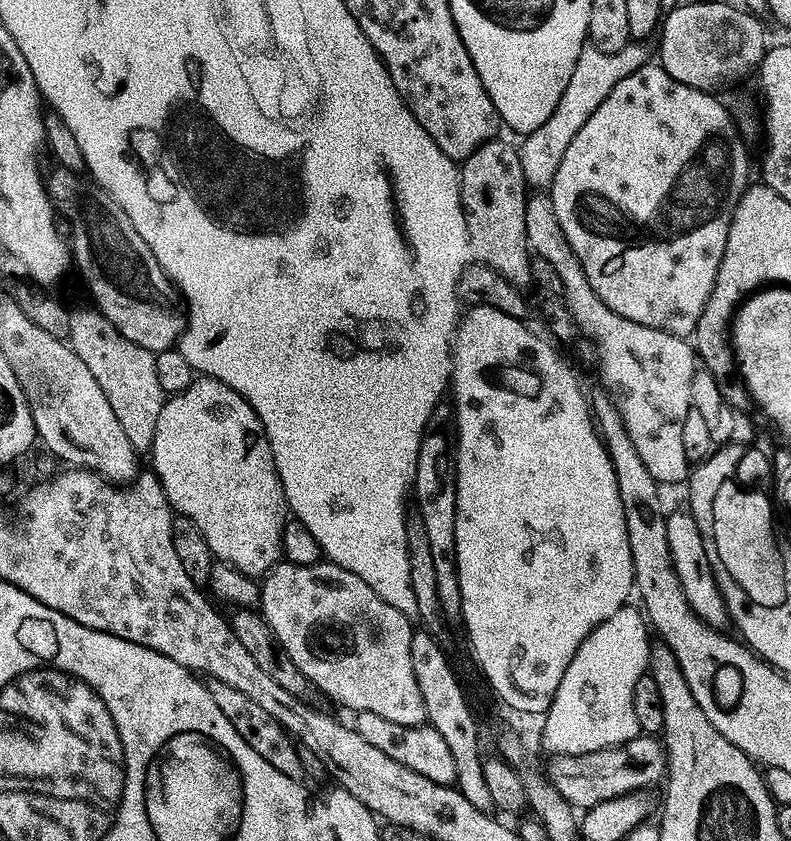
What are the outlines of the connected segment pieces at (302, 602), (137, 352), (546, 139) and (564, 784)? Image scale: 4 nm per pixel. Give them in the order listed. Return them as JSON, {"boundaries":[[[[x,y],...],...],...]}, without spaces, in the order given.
{"boundaries":[[[[287,562],[277,563],[268,569],[259,585],[258,611],[264,617],[268,624],[268,629],[276,637],[277,645],[282,649],[283,655],[306,674],[306,678],[312,684],[313,688],[324,692],[336,704],[341,704],[344,708],[349,708],[352,714],[358,712],[369,712],[370,714],[379,714],[380,717],[386,718],[386,722],[398,722],[398,726],[421,727],[426,721],[426,706],[422,706],[422,694],[418,694],[418,682],[414,682],[414,666],[410,666],[410,638],[414,631],[413,621],[408,620],[390,602],[382,602],[358,574],[350,574],[350,570],[339,568],[337,564],[331,562],[321,562],[318,564],[290,564]]],[[[88,308],[71,309],[67,343],[78,354],[78,358],[86,362],[90,374],[98,378],[98,386],[102,386],[102,394],[106,394],[110,400],[110,410],[114,410],[114,418],[118,418],[123,433],[130,440],[130,446],[134,446],[137,453],[147,453],[152,447],[154,426],[166,399],[154,374],[155,355],[142,346],[134,346],[130,338],[122,338],[122,334],[114,330],[101,312]]],[[[632,40],[614,54],[605,54],[591,44],[584,46],[578,62],[575,63],[574,73],[571,74],[553,114],[537,130],[527,133],[523,137],[522,146],[519,145],[523,176],[529,187],[542,190],[551,185],[554,174],[565,157],[567,146],[574,138],[574,134],[578,134],[578,130],[586,126],[586,118],[590,118],[590,114],[598,110],[598,106],[622,78],[628,77],[634,70],[649,63],[650,56],[645,46],[645,43]]],[[[641,734],[632,740],[586,754],[553,755],[551,759],[548,768],[546,767],[548,781],[576,810],[593,808],[598,806],[598,802],[618,798],[627,792],[651,789],[651,784],[656,784],[659,780],[661,783],[666,776],[666,753],[663,743],[652,734]]]]}

